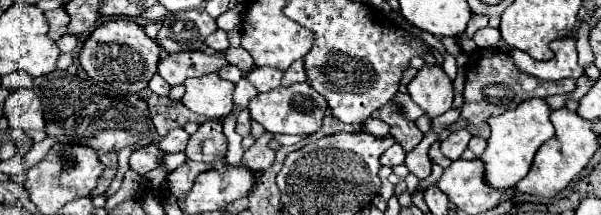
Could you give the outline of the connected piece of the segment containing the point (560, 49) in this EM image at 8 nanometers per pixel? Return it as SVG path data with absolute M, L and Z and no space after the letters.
M572 37L550 43L550 49L554 51L554 59L550 61L534 61L530 55L526 55L520 49L510 49L508 55L514 59L518 71L534 75L544 81L558 81L564 77L578 79L584 73L584 69L578 65L576 43Z

